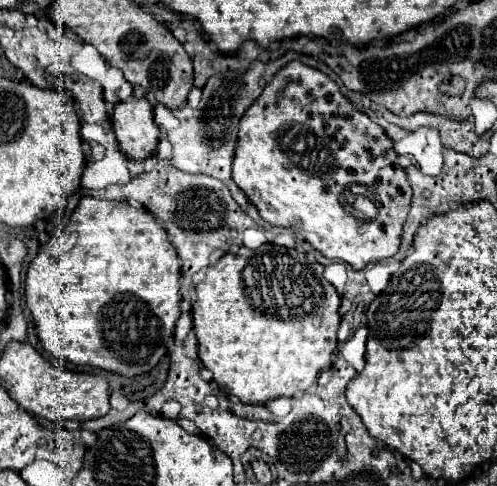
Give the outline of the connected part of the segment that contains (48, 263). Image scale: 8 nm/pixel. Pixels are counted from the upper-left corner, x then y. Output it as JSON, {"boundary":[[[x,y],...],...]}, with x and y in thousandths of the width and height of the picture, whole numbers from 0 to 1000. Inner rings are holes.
{"boundary":[[[169,403],[157,416],[153,432],[145,436],[141,461],[115,479],[105,479],[101,494],[80,506],[76,523],[60,539],[56,560],[52,560],[48,605],[52,605],[52,630],[60,634],[68,667],[72,667],[74,693],[80,695],[82,710],[99,728],[127,743],[149,745],[149,749],[181,749],[189,757],[237,765],[249,774],[274,774],[274,770],[290,770],[306,761],[322,745],[322,737],[338,724],[338,708],[346,704],[350,667],[362,650],[362,535],[358,535],[350,506],[338,498],[334,473],[310,453],[310,444],[298,432],[270,428],[249,412],[193,412],[185,403]]]}

